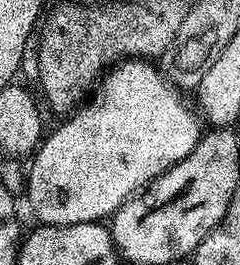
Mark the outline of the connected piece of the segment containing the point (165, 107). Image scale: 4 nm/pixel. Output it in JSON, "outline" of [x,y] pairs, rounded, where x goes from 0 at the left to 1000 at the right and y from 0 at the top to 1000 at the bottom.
{"outline":[[[633,230],[492,238],[433,283],[417,340],[392,400],[358,396],[275,442],[258,457],[271,464],[208,521],[200,509],[133,585],[138,630],[113,642],[113,751],[158,842],[275,853],[450,826],[608,691],[713,638],[733,611],[763,608],[821,555],[821,528],[846,502],[842,479],[821,479],[825,449],[813,438],[804,449],[754,389],[754,362],[713,336]]]}

